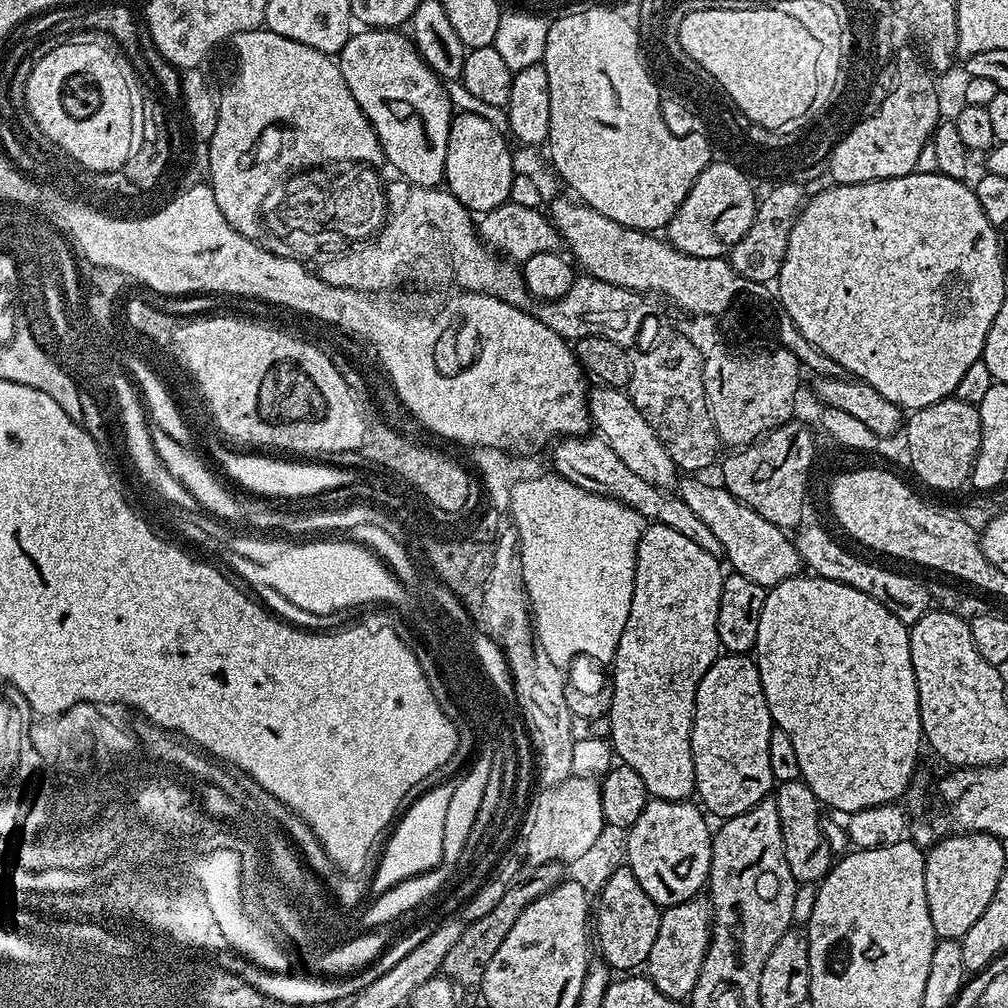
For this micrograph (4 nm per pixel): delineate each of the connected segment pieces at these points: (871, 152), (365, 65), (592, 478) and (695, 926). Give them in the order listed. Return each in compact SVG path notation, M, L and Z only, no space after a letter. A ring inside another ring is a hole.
M910 52L900 56L899 87L891 100L880 109L875 119L856 128L851 136L840 143L836 155L826 169L836 184L865 184L871 180L885 180L909 176L916 171L918 154L929 147L936 125L942 120L940 92L933 92L930 80L933 73L926 64L918 64ZM884 126L884 128L882 128Z
M356 30L348 37L346 46L342 46L342 50L338 54L338 63L342 78L346 78L346 86L350 86L350 94L354 94L354 98L358 102L358 106L364 111L365 118L372 123L372 128L378 134L380 145L384 151L385 161L390 165L393 164L397 168L399 175L403 179L409 180L411 184L418 186L426 186L427 188L437 187L444 178L444 163L446 162L446 146L448 145L448 135L450 134L450 126L452 125L453 111L451 102L448 100L447 90L439 76L420 59L420 53L416 50L416 45L412 43L407 35L403 36L400 30Z
M600 436L590 437L565 437L553 447L553 450L555 449L552 454L555 466L553 469L557 475L574 482L587 492L599 492L630 505L635 512L644 516L645 521L670 526L670 530L686 534L690 542L698 542L698 546L709 550L719 549L718 538L714 538L714 533L706 526L706 522L702 522L702 518L698 518L698 514L694 514L694 510L690 510L690 506L682 502L680 495L650 486L650 482L636 476L626 464L622 463L607 441Z
M704 898L687 900L678 906L670 906L660 913L660 925L658 926L658 938L654 938L654 947L650 949L646 975L649 980L666 994L666 998L687 1001L691 997L694 986L698 982L698 974L702 974L702 964L706 958L708 944L712 940L712 910L709 901Z

